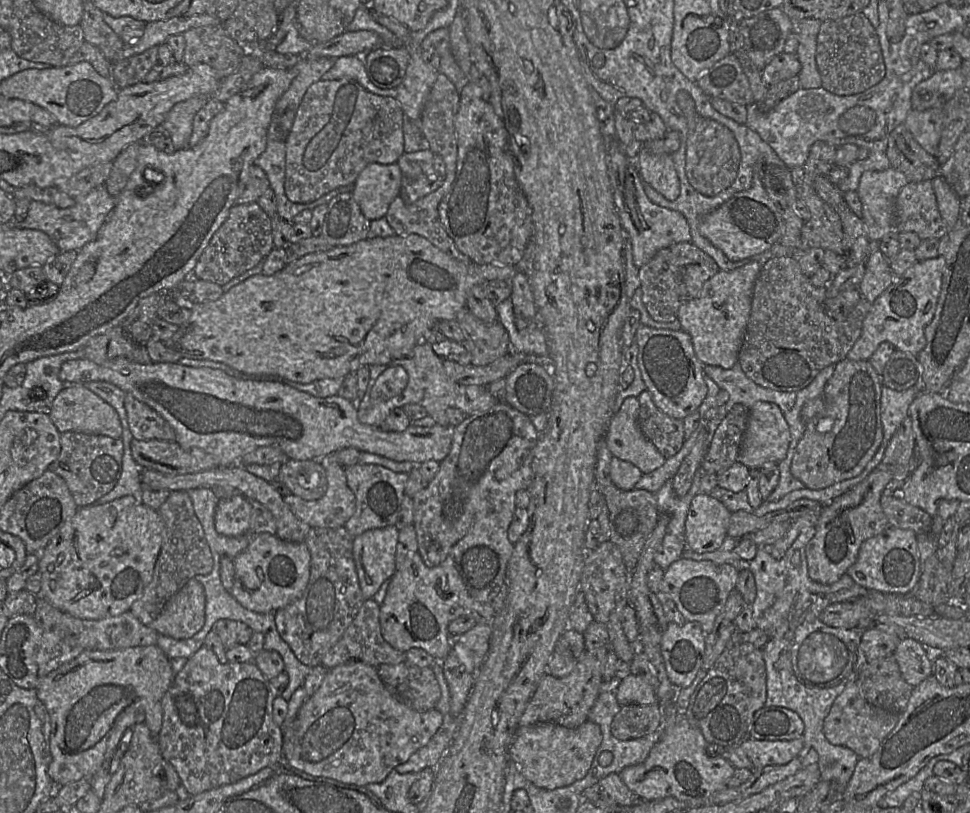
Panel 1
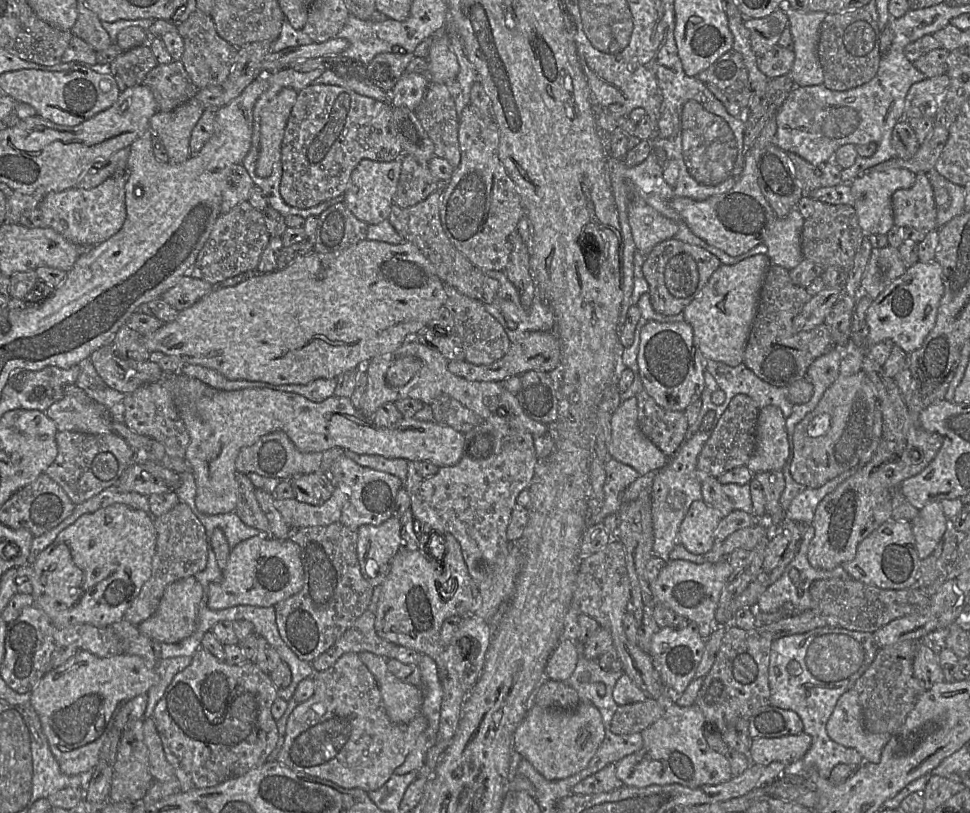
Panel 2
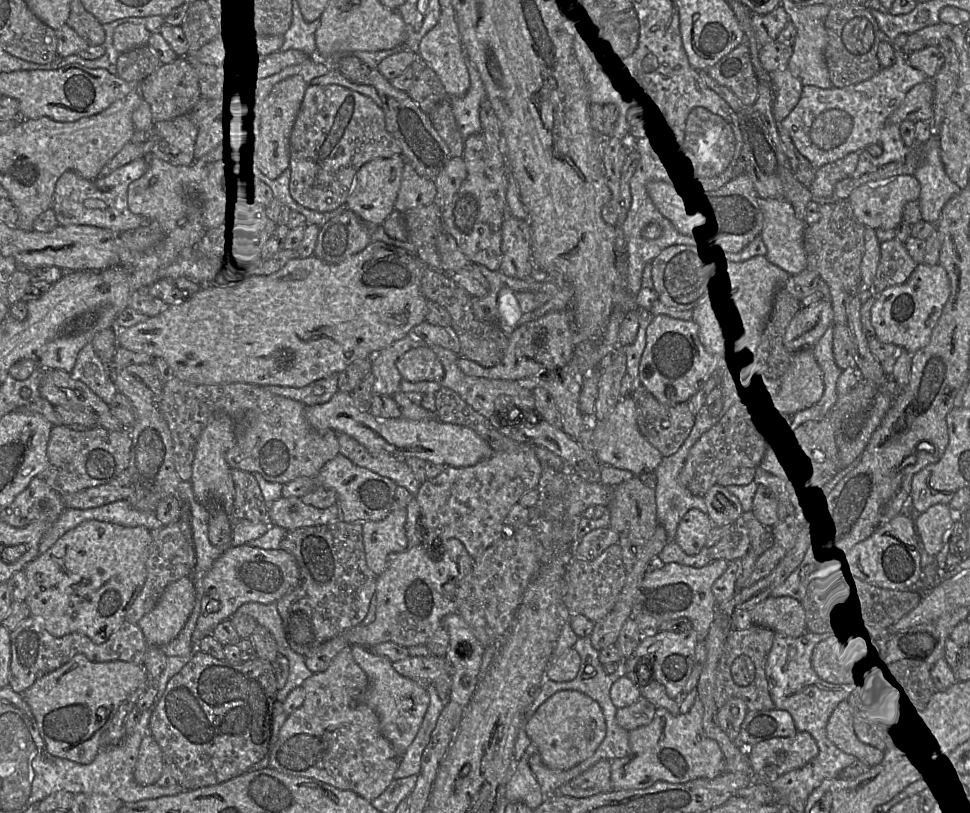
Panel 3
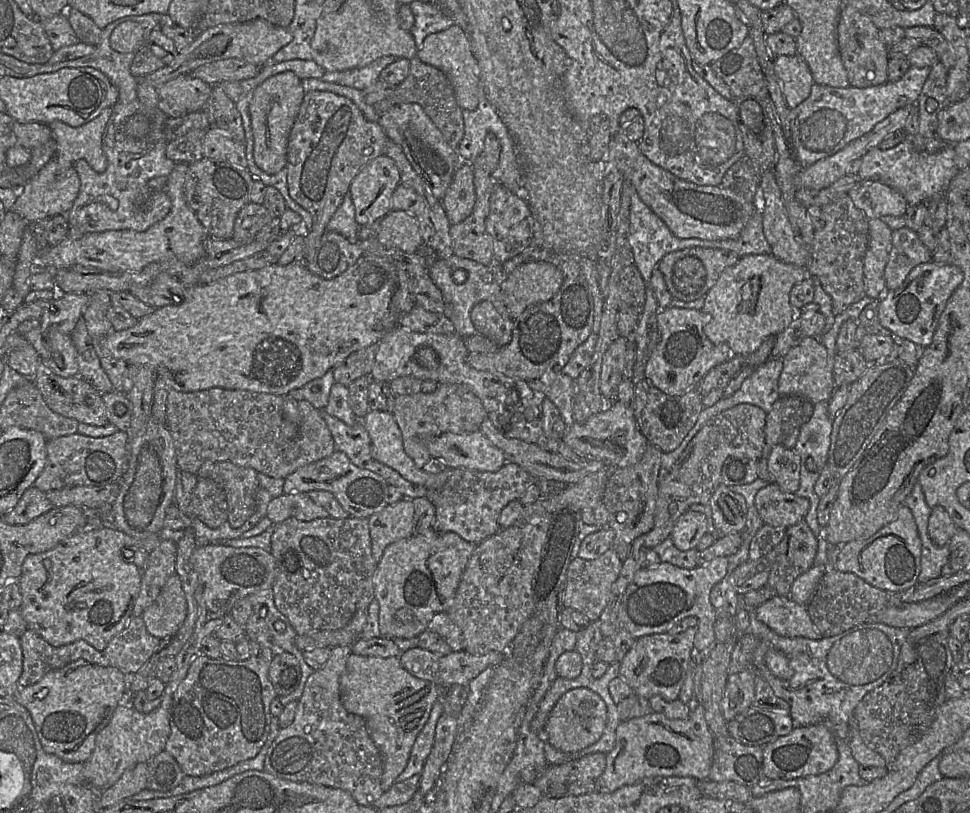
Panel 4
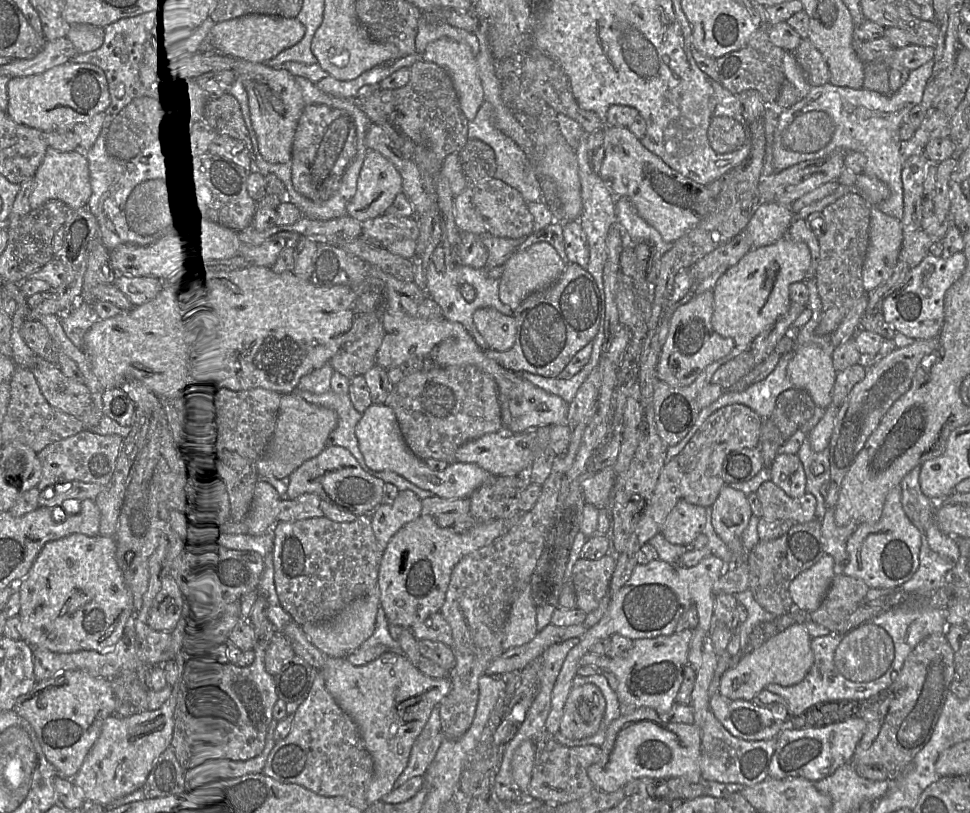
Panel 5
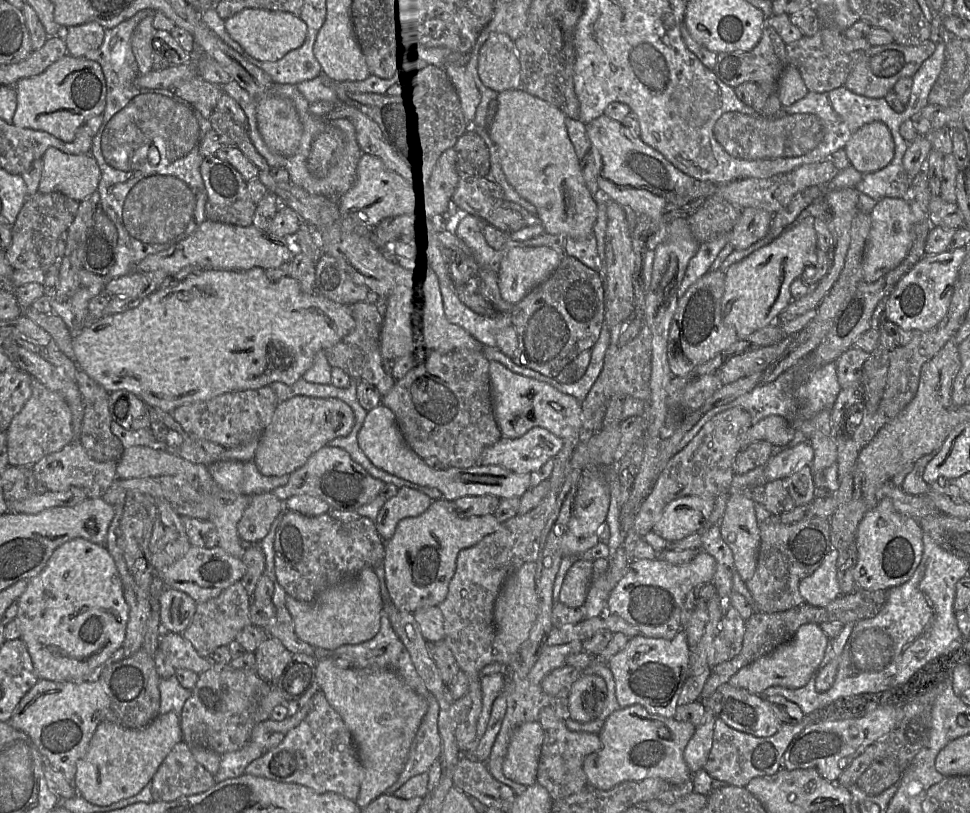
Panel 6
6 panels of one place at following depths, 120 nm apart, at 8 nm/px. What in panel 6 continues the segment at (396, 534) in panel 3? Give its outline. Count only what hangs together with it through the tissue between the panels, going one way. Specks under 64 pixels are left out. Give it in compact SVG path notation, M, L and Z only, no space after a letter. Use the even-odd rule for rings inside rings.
M400 487L395 496L385 501L377 515L374 524L380 538L387 542L400 520L419 516L430 507L432 501L429 496L416 489Z

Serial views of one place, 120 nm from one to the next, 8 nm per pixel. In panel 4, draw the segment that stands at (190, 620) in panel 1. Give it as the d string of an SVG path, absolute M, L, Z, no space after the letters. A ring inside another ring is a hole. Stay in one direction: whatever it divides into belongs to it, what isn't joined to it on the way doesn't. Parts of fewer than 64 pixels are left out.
M178 575L171 576L156 600L142 613L147 631L160 640L172 636L187 615L187 601Z

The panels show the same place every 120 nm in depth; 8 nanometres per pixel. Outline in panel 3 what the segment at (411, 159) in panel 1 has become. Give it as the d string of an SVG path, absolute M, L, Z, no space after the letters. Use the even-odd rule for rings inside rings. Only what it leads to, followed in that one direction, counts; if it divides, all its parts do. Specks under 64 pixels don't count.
M406 162L395 209L404 214L410 209L427 206L437 201L439 199L434 180L419 176L411 164Z

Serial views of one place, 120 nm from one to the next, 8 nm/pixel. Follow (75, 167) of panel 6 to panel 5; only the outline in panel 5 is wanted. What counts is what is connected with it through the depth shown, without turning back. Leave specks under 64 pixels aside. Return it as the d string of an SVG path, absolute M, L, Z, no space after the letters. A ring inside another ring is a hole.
M48 147L34 178L35 188L29 199L31 209L40 207L48 200L58 199L74 210L86 205L92 193L88 160L81 150L61 152Z

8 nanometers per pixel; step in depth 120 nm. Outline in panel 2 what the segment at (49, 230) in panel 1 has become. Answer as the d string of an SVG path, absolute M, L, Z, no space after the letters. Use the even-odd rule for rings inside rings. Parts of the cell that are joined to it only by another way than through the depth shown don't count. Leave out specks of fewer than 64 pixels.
M127 168L121 175L113 175L92 189L70 188L46 194L38 205L45 227L54 229L68 241L90 248L106 241L117 233L126 218L125 184Z

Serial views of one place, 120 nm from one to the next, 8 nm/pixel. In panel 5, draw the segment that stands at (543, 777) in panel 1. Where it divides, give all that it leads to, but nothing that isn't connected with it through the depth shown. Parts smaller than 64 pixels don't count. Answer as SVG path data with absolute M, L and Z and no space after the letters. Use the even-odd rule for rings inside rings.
M591 683L572 687L563 708L558 733L568 739L594 735L601 724L606 708L600 689Z

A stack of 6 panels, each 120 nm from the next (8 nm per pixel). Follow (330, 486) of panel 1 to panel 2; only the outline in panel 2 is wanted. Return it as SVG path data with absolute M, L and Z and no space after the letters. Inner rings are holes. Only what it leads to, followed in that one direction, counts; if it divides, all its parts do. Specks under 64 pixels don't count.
M336 485L331 497L319 506L299 502L294 498L275 499L274 506L290 528L302 528L326 526L340 521L347 500L346 490Z

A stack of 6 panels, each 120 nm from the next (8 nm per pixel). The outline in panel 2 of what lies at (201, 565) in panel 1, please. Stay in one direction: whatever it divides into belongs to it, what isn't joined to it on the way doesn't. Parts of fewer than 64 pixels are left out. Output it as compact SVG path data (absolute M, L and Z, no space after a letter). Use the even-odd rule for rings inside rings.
M179 502L167 513L154 517L153 523L157 540L152 558L151 575L123 617L134 625L139 625L154 614L163 592L169 584L185 577L194 576L203 571L207 564L205 528L187 504Z

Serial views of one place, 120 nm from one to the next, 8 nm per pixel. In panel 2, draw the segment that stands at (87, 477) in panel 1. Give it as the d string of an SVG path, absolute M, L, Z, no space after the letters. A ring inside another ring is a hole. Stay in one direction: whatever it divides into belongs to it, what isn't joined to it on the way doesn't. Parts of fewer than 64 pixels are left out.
M62 431L56 434L58 454L44 474L54 480L74 505L116 485L124 470L134 461L134 451L120 436Z

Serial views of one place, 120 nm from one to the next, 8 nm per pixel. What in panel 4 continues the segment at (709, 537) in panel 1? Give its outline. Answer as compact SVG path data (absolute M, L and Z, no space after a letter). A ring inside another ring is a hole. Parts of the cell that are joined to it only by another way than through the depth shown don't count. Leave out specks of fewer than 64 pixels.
M687 510L674 524L671 538L681 551L695 549L707 533L706 515L699 511Z

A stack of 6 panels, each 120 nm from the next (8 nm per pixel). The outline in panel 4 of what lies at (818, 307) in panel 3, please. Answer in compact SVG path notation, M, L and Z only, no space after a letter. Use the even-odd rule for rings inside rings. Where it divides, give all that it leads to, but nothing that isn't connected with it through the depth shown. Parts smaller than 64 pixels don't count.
M796 310L795 318L776 336L776 343L770 358L783 358L788 351L806 337L820 338L825 327L825 317L817 311L811 317L801 317Z

